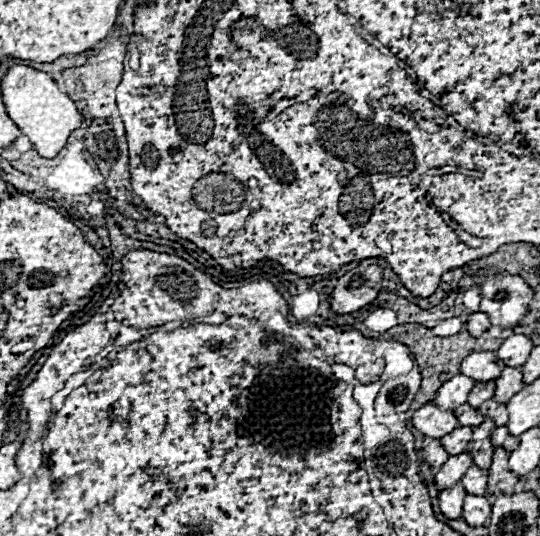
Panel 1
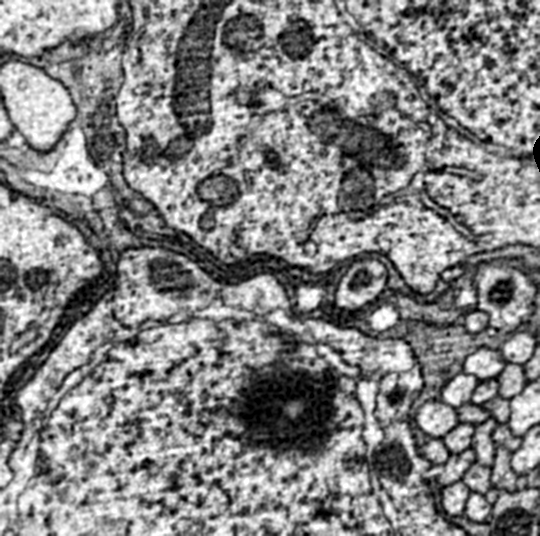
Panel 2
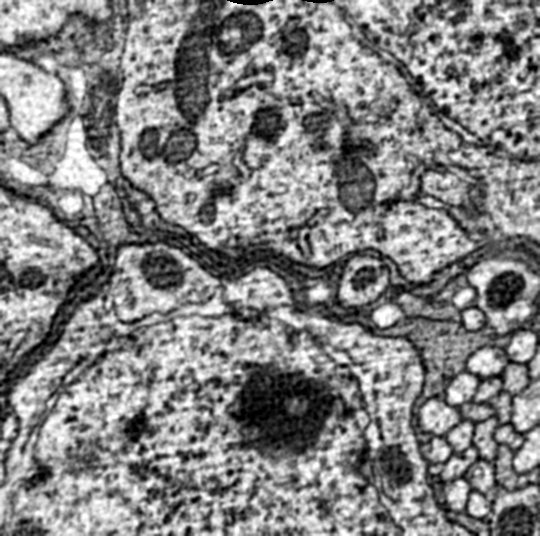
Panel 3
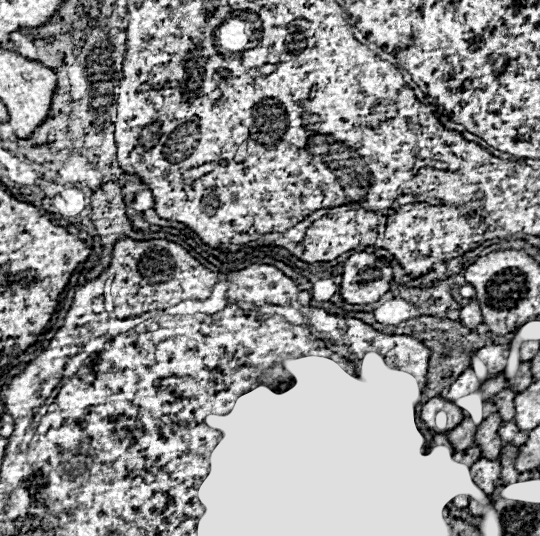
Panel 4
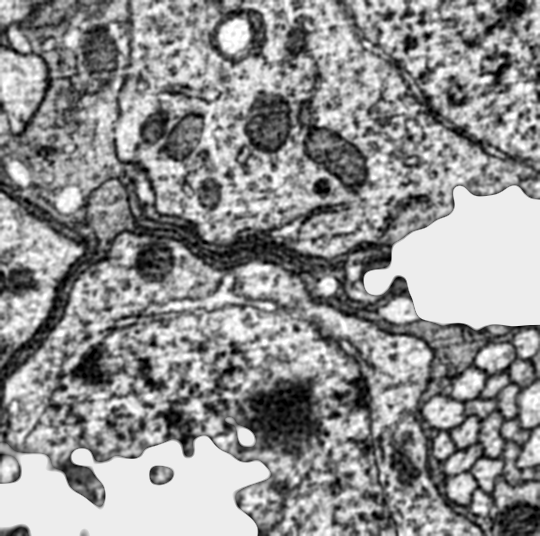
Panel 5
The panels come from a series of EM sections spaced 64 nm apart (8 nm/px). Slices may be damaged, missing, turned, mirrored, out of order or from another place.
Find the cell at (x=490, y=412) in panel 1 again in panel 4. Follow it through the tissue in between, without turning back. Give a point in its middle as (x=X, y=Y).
(x=505, y=401)

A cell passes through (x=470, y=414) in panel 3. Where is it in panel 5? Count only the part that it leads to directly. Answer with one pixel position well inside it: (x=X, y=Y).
(x=482, y=409)

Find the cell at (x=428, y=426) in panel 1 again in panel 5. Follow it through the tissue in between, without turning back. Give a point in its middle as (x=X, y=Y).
(x=444, y=414)

